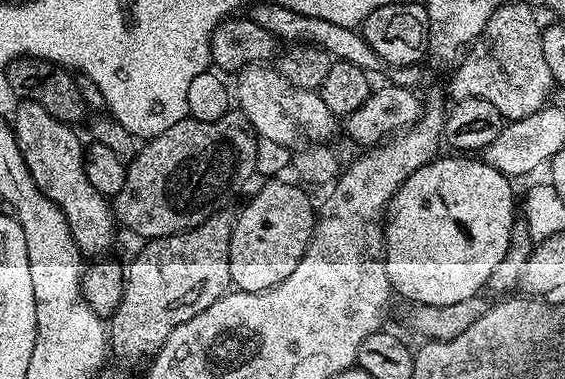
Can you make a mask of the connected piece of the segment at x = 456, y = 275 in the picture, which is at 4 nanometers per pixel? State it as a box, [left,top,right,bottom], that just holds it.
[384,157,514,305]

